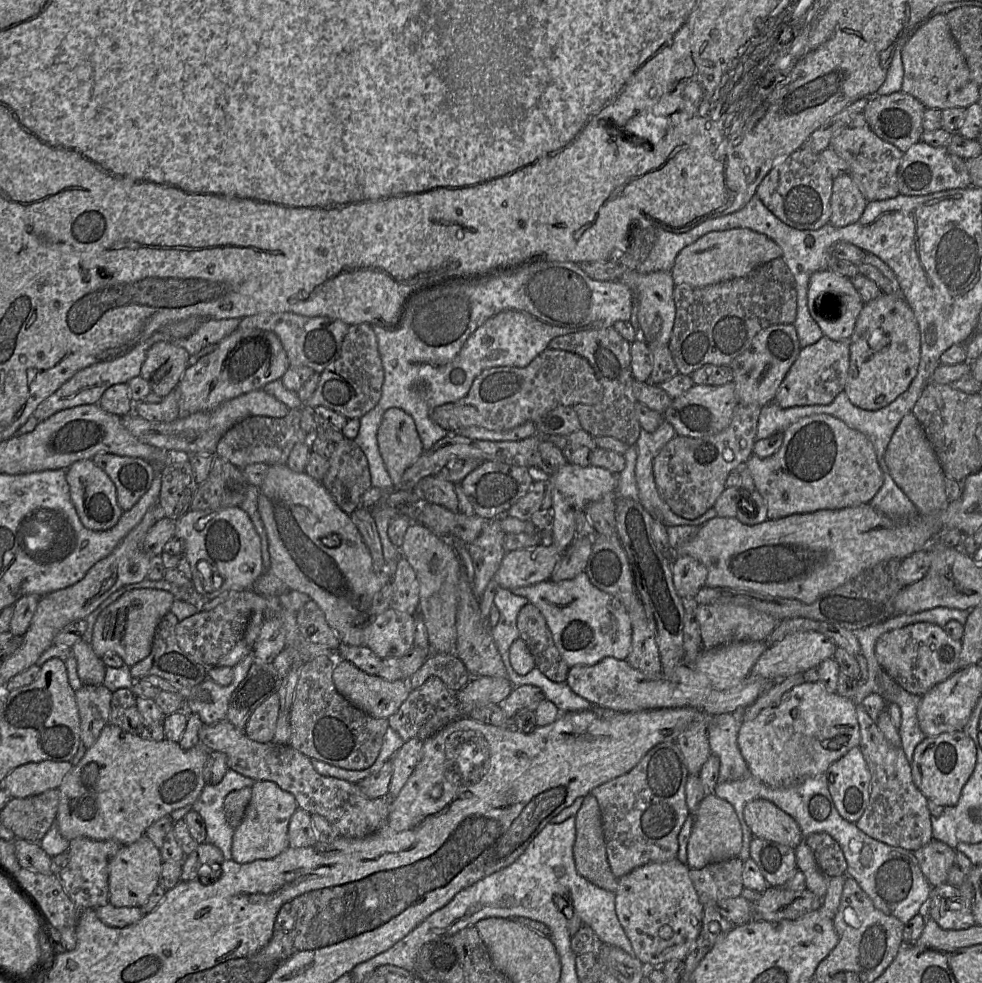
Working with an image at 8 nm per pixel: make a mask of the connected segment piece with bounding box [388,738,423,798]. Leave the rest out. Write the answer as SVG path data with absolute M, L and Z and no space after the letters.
M412 738L404 741L403 745L391 758L393 774L389 784L389 795L395 797L408 780L421 759L423 741Z

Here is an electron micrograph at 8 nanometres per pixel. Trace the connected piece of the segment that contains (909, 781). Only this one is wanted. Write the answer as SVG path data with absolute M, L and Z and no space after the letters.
M857 705L857 720L860 730L860 749L871 774L868 806L855 823L867 836L888 846L915 852L932 840L932 816L928 799L914 784L911 763L902 748L889 743L878 728L876 721L862 705Z

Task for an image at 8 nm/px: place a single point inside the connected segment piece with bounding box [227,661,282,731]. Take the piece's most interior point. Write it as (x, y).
(262, 680)

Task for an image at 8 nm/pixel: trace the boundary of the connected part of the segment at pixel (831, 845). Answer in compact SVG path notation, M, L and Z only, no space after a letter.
M815 832L804 837L822 873L828 877L846 876L847 862L839 844L825 832Z

